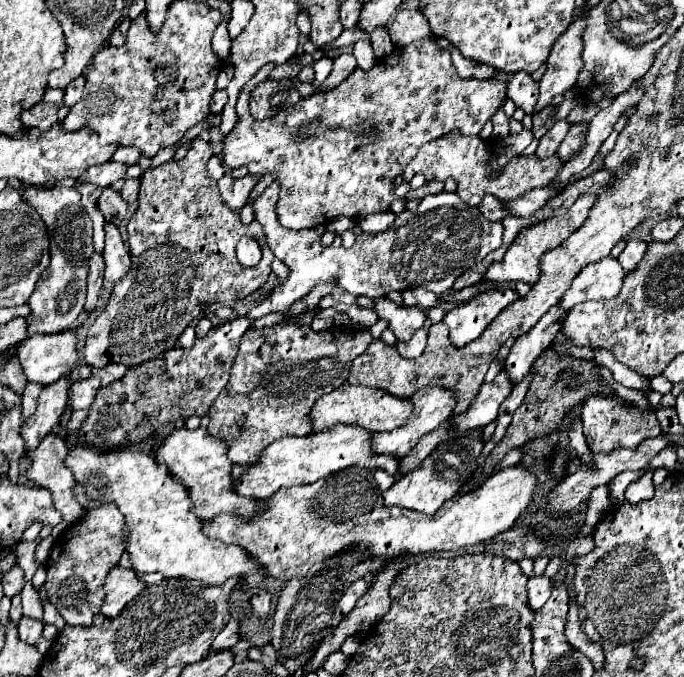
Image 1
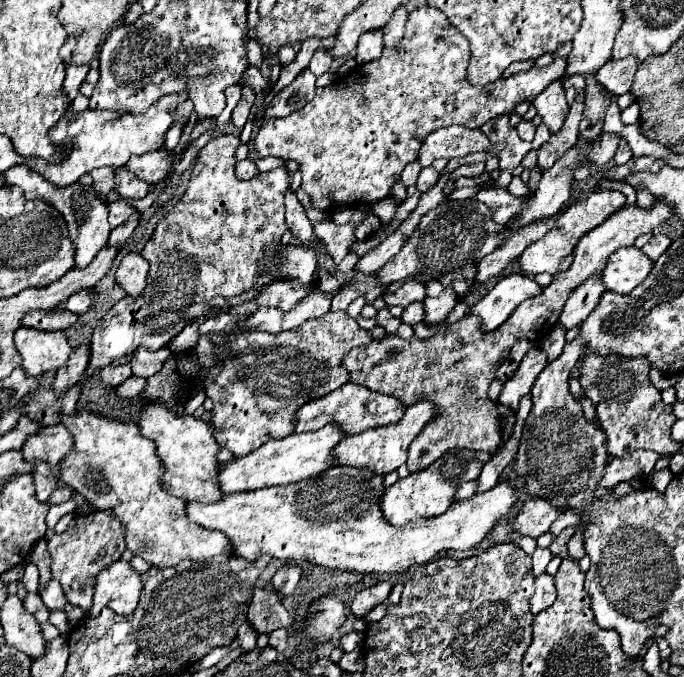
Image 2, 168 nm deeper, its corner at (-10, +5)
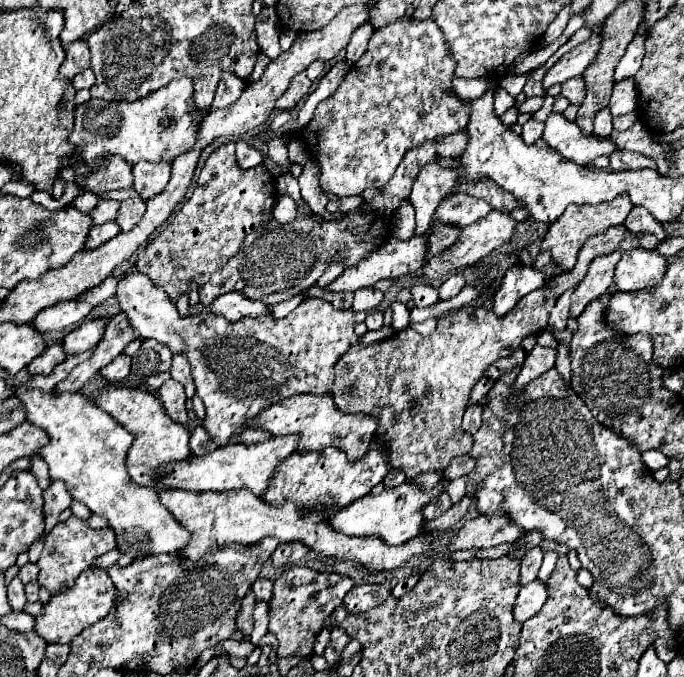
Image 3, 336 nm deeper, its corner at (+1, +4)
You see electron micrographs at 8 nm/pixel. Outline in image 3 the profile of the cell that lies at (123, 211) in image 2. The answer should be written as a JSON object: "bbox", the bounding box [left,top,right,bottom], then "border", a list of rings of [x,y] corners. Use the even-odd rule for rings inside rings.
{"bbox":[83,222,121,250],"border":[[[105,222],[101,226],[93,226],[91,232],[89,232],[89,236],[87,236],[87,242],[85,242],[83,250],[95,250],[101,244],[105,244],[107,240],[115,238],[119,232],[121,232],[121,228],[119,228],[117,222]]]}

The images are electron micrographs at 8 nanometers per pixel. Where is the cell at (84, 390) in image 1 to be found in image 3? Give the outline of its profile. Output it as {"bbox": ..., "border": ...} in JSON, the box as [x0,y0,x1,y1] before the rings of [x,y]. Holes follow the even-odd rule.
{"bbox":[101,354,131,382],"border":[[[127,354],[117,356],[111,364],[107,364],[107,366],[101,370],[101,374],[103,374],[109,382],[119,382],[119,380],[127,378],[129,372],[131,372],[131,356],[127,356]]]}

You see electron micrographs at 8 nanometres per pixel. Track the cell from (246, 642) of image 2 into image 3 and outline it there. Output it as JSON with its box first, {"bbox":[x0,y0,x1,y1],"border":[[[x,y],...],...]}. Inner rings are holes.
{"bbox":[237,590,255,636],"border":[[[249,590],[241,600],[241,608],[237,612],[237,628],[241,628],[245,636],[249,636],[253,630],[253,606],[255,606],[255,594],[253,590]]]}

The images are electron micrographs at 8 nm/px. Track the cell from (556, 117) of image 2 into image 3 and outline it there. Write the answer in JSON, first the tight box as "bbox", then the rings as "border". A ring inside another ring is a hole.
{"bbox":[543,112,617,166],"border":[[[551,112],[545,120],[543,140],[567,160],[583,166],[591,164],[597,156],[611,156],[617,150],[617,144],[611,138],[585,136],[575,122],[565,120],[557,112]]]}

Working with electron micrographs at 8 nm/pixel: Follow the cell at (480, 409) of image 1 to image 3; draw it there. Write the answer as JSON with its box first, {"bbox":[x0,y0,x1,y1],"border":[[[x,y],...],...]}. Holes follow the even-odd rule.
{"bbox":[513,346,557,390],"border":[[[539,346],[533,348],[533,352],[525,358],[523,368],[513,384],[513,390],[521,390],[525,384],[529,384],[533,378],[541,376],[543,372],[551,370],[555,366],[555,356],[557,356],[557,348],[549,348],[549,346]]]}

